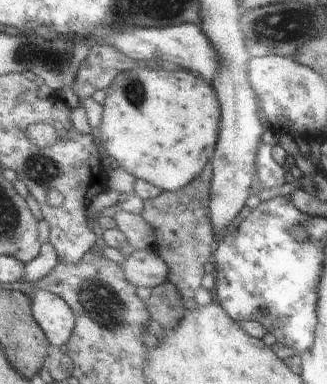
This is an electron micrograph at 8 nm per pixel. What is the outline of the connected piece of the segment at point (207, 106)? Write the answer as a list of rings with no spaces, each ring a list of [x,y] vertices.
[[[139,67],[118,73],[105,90],[99,134],[112,163],[163,192],[185,187],[203,171],[217,145],[221,115],[210,81],[189,70]]]

